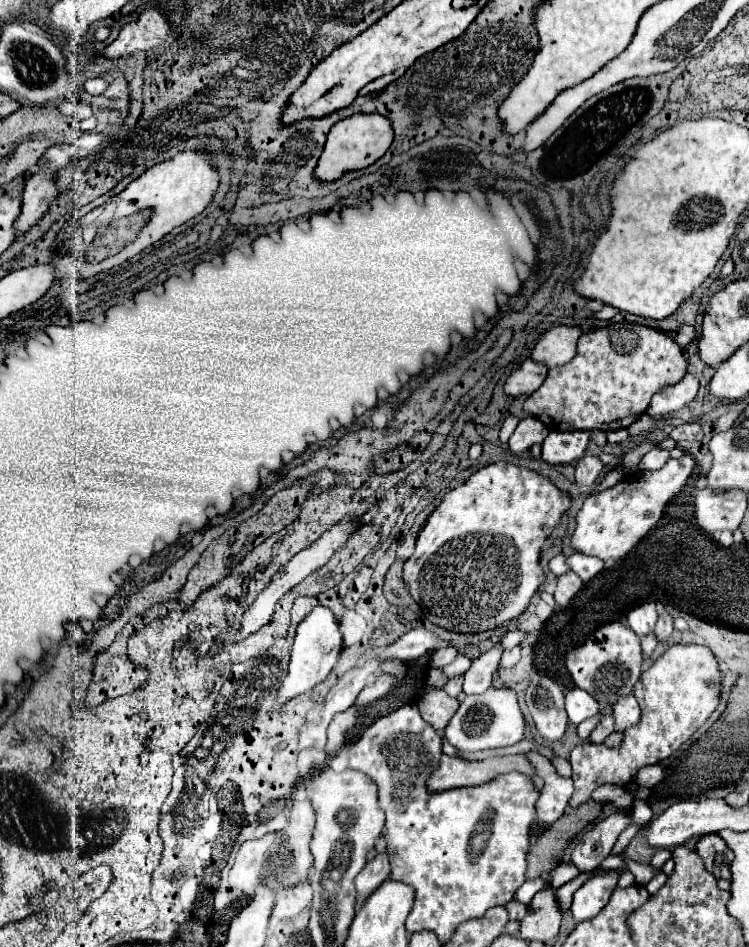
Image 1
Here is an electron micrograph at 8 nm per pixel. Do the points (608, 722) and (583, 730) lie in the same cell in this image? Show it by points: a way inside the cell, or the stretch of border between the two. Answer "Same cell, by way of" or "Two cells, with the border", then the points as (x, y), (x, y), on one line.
Two cells, with the border (588, 741), (596, 725), (605, 717), (605, 712), (602, 711)

